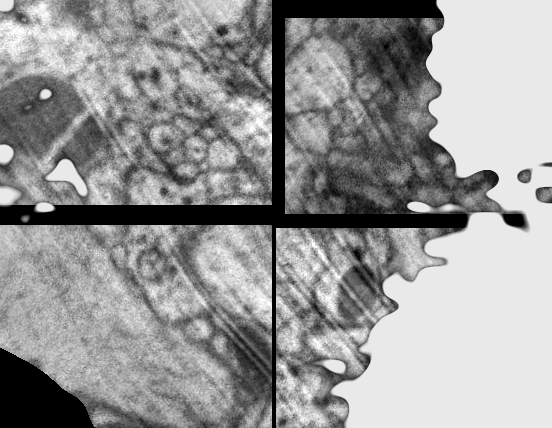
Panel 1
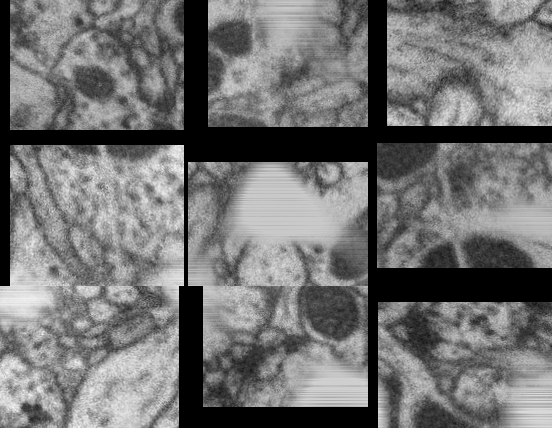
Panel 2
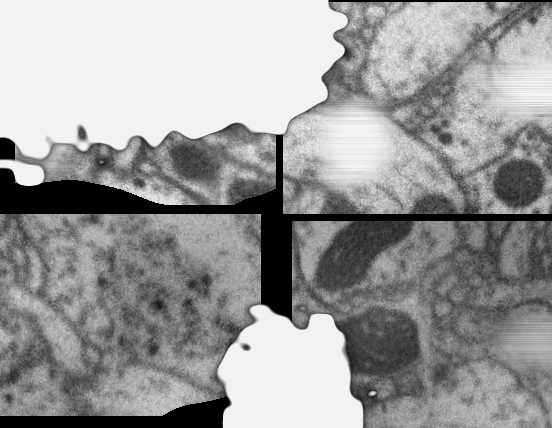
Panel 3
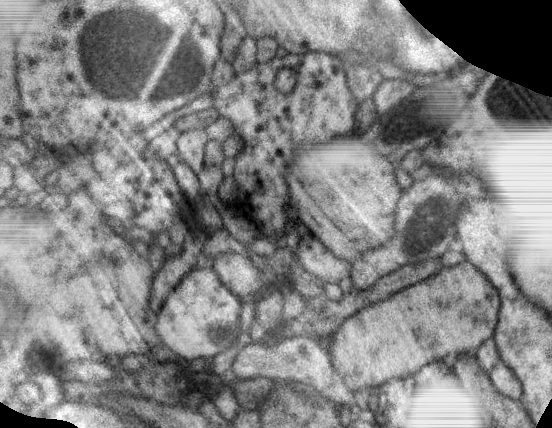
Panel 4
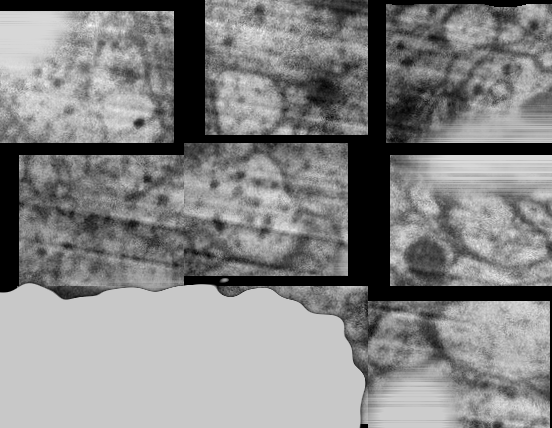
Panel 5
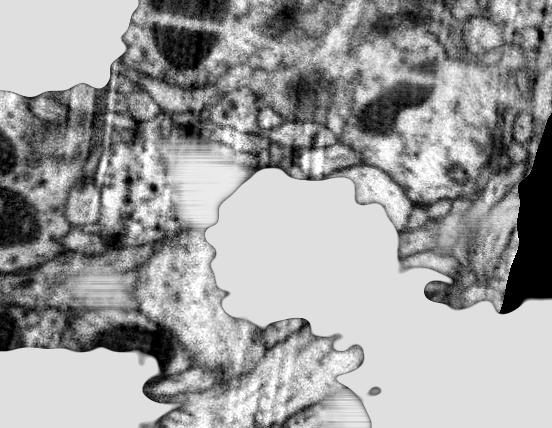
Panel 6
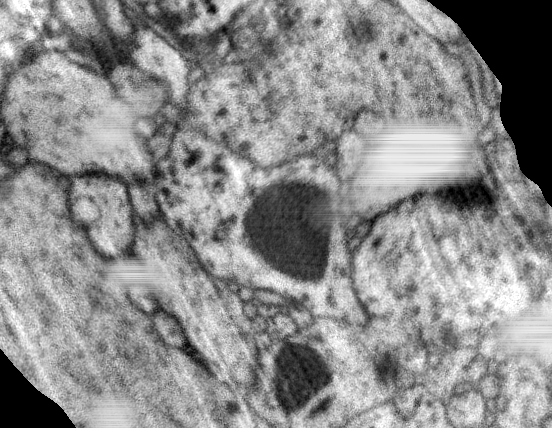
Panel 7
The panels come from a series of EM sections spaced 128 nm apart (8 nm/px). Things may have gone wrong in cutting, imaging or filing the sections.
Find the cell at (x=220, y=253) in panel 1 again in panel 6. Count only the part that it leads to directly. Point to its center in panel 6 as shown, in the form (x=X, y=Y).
(x=193, y=287)

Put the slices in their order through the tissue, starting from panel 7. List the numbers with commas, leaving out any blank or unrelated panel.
7, 5, 1, 4, 6, 2, 3

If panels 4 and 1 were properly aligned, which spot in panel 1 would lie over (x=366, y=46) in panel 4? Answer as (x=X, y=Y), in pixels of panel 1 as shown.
(x=169, y=359)

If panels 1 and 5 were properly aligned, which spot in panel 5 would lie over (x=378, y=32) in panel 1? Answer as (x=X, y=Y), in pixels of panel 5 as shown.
(x=284, y=41)

